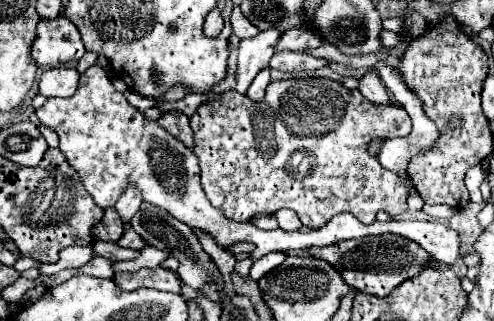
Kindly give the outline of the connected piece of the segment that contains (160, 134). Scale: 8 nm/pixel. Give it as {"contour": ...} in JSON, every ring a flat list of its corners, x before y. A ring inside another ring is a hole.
{"contour":[[98,65,86,69,80,77,80,85,76,89,76,93,70,97,70,99,48,99,40,109,36,109,36,115,40,119,40,123,52,127,58,137,60,137,60,151,64,153,64,157,68,159,68,163,78,171,86,191,94,197,96,205,102,207,102,209,108,209,108,207,114,207,118,197,124,193,124,189,128,185,134,185,138,189,142,189,146,193,146,201,168,211,172,217,176,217,178,221,186,223,188,227,200,227,204,231,208,231,212,235,212,239,216,241,218,247,230,247,238,241,248,241,254,245,254,251,250,253,250,259,256,261,260,259,262,255,270,253,270,251,302,251,302,249,308,249,308,245,318,245,318,247,324,247,324,245,330,245,330,243,338,243,338,241,346,241,346,239,362,239,362,237,368,237,368,235,384,235,384,233,392,233,392,235,400,235,400,237,406,237,410,241,416,241,420,247,424,247,430,257,438,263,444,263,444,265,452,265,454,259,458,259,458,247,460,247,460,237,454,229,442,225,442,223,436,223,436,221,404,221,404,219,390,219,386,223,382,221,374,221,370,225,364,225,362,221,358,221,352,213,338,213,336,217,332,217,324,227,320,229,308,229,308,227,302,227,298,231,282,231,282,229,274,229,274,231,262,231,258,229,256,225,252,223,236,223,236,221,228,221,218,209,214,209,210,205,210,201,206,199,202,187,200,187,200,167,198,167,198,157,192,153,192,149,188,149,180,139,172,137,164,127,158,125,158,121,154,119,148,119,144,117,144,113,140,109,136,109,134,105,128,103,128,99,116,91,116,87,112,85,110,77,106,75,106,71],[142,177,150,177,150,193,148,193,148,187,146,187,146,181,142,183,140,179]]}

